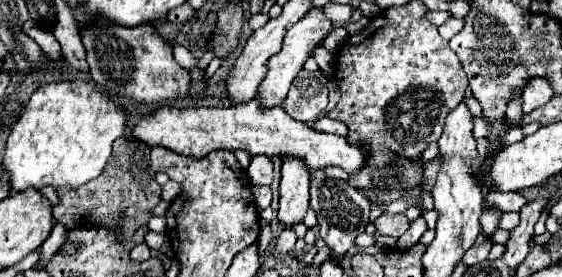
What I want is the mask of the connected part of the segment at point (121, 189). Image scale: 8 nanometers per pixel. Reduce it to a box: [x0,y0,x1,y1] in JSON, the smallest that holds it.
[52,138,162,240]

